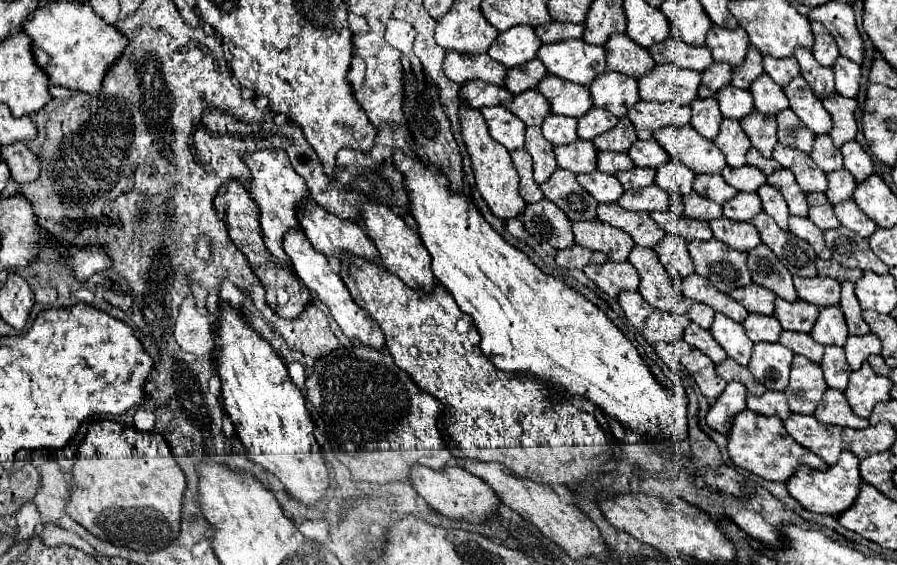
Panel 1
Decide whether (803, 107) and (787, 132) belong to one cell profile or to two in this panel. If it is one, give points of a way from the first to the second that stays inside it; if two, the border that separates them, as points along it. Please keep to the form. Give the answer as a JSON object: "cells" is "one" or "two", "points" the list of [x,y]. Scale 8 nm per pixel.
{"cells":"two","points":[[789,108],[816,135]]}

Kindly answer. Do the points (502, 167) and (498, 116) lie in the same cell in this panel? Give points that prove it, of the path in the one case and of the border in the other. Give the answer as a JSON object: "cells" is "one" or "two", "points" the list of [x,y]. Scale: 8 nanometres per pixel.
{"cells":"two","points":[[480,110],[487,123],[491,138],[500,145],[503,145],[510,153]]}

